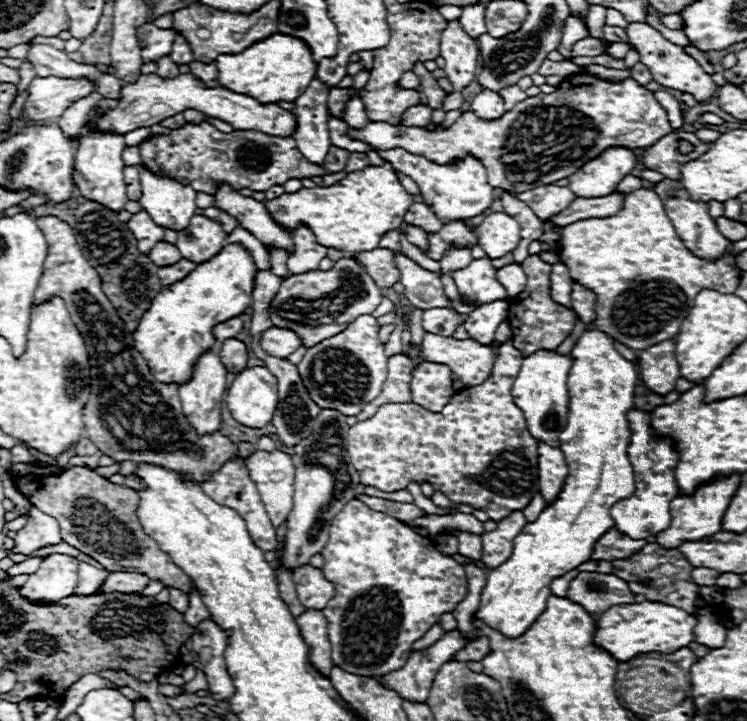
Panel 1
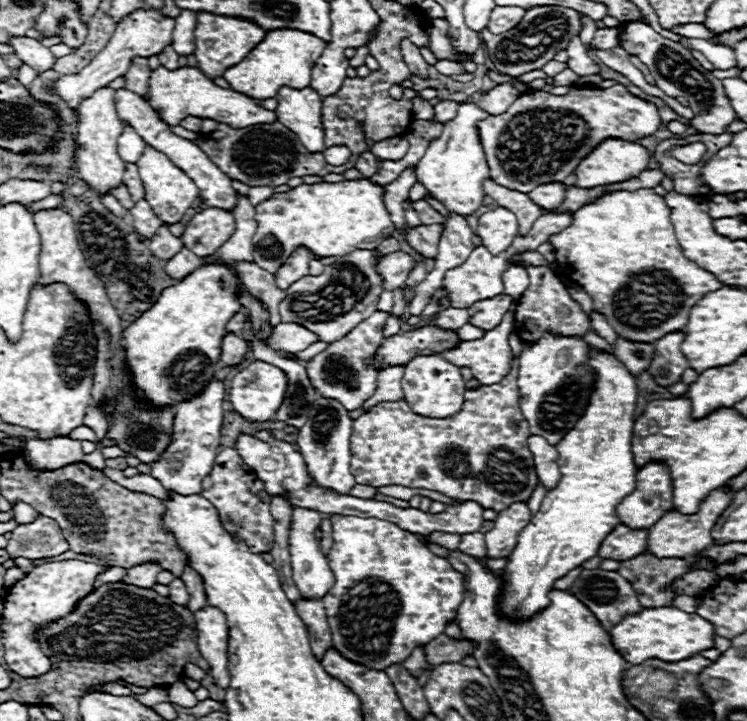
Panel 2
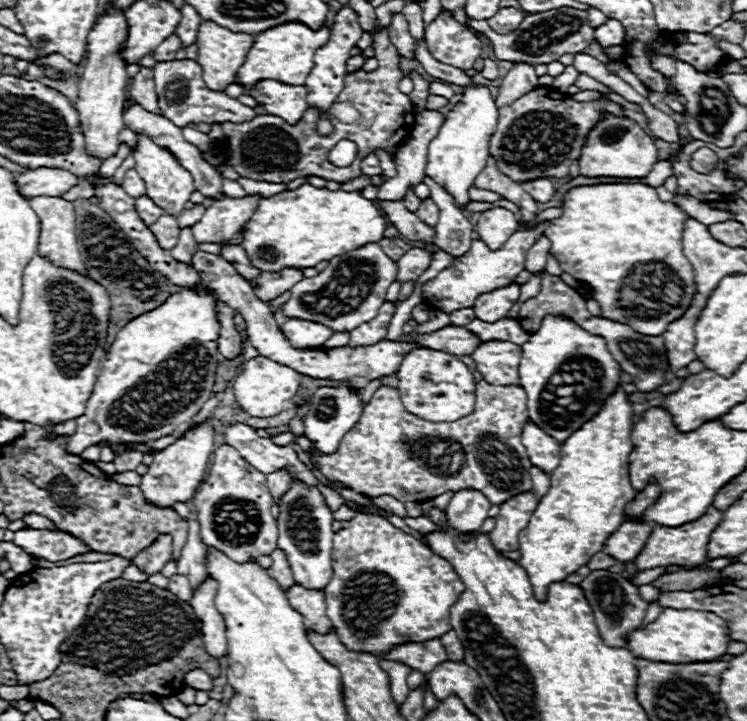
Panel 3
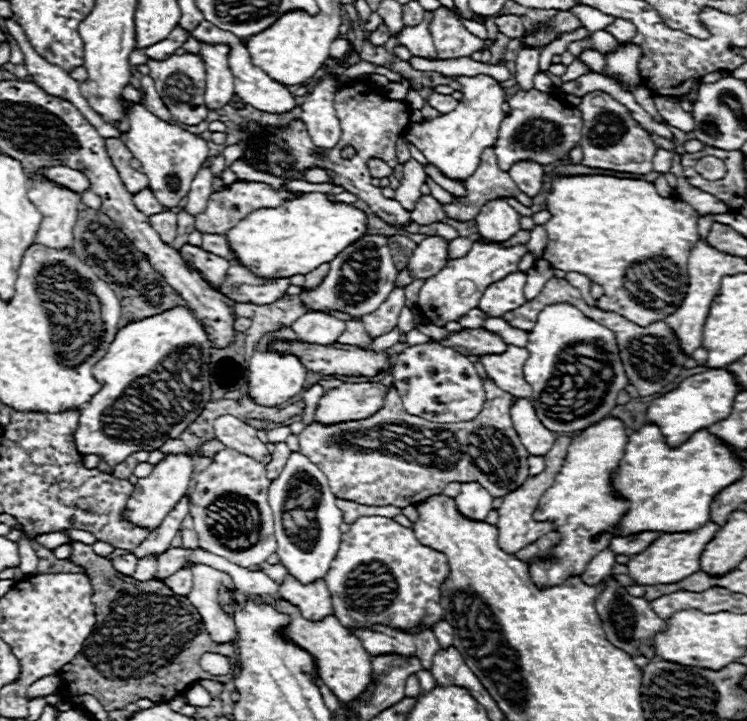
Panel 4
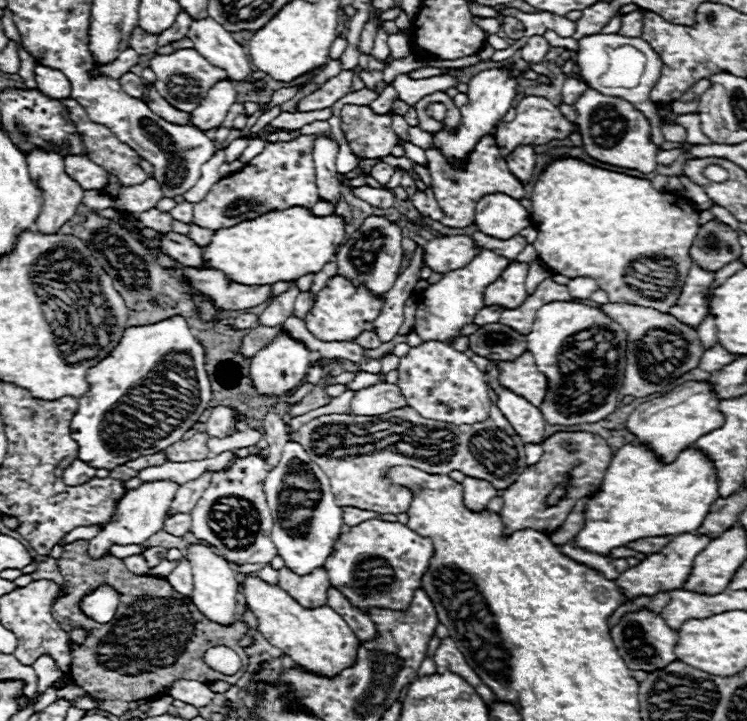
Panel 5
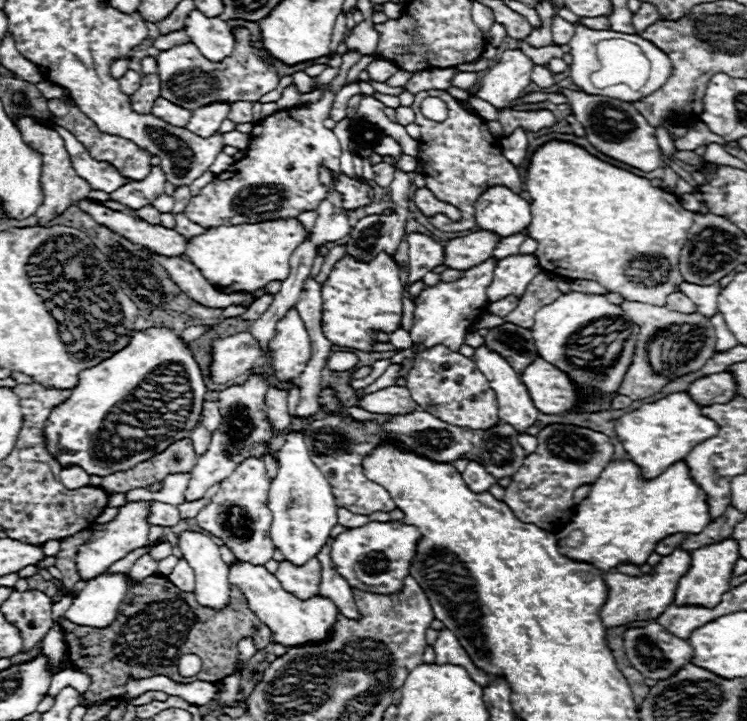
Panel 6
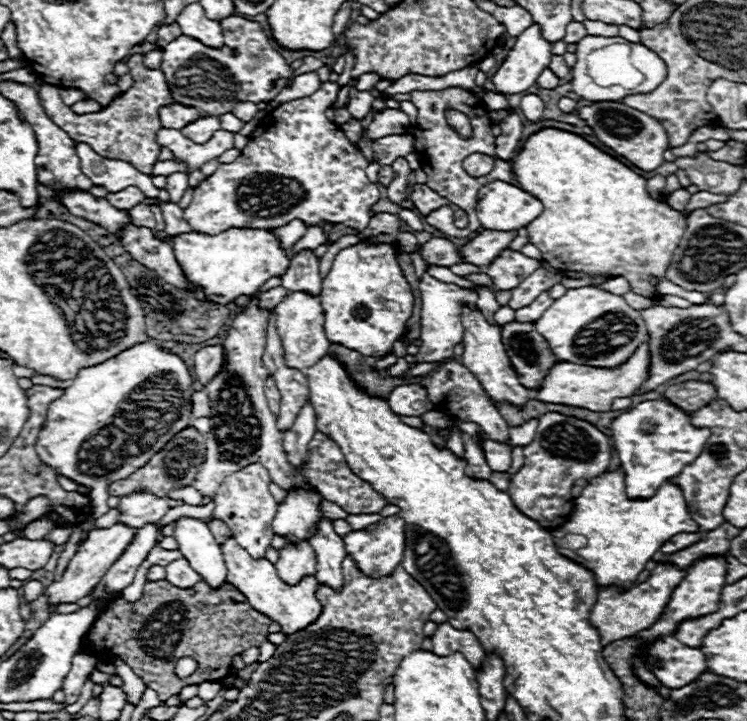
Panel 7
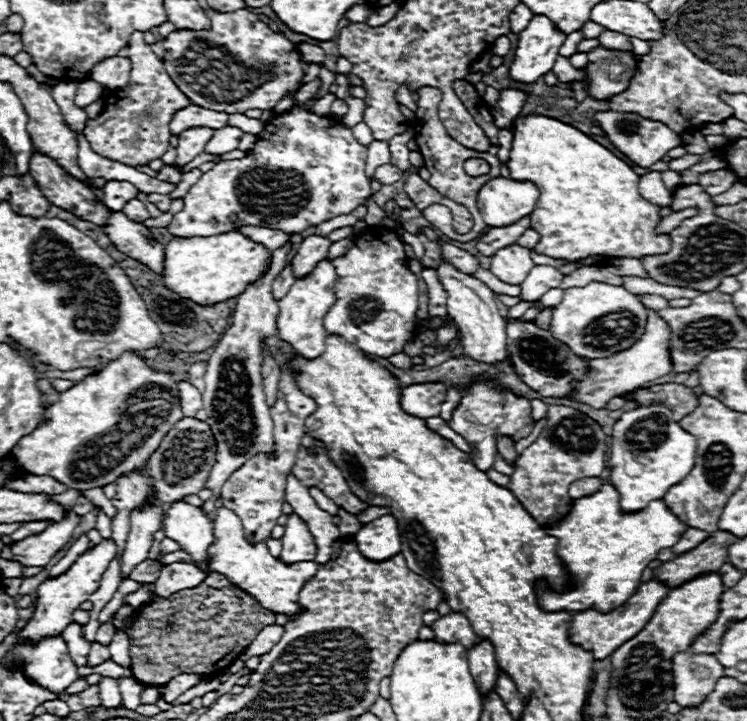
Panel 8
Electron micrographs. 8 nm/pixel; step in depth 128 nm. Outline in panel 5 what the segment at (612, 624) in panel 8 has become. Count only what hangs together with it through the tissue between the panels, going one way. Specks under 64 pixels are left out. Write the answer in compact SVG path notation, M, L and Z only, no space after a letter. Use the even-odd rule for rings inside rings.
M682 534L682 536L674 536L672 542L668 546L664 546L660 552L654 552L654 554L648 554L644 560L640 560L638 566L634 568L628 568L626 572L622 572L616 582L618 586L622 586L624 594L628 598L636 598L636 596L652 596L656 592L662 592L662 590L674 590L674 588L680 588L690 572L692 572L692 564L694 564L694 558L710 544L714 536L706 536L706 534Z

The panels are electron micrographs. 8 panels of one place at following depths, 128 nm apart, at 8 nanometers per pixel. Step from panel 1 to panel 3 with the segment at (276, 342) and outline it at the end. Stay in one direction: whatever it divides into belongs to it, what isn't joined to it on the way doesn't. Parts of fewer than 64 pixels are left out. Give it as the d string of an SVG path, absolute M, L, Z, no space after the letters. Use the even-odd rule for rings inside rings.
M300 318L286 320L280 330L294 348L320 348L334 334L326 326L318 326L316 322L306 322Z

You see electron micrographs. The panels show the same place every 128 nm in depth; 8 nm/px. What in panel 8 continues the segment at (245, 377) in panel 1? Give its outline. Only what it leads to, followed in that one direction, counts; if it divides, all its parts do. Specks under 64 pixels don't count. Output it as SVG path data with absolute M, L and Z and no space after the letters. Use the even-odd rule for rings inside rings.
M320 262L318 270L310 274L308 278L296 280L294 286L290 288L290 294L278 302L280 312L278 312L278 338L288 342L296 354L302 358L318 358L324 352L326 346L326 330L322 324L324 314L328 308L334 304L334 282L336 282L336 272L332 262Z

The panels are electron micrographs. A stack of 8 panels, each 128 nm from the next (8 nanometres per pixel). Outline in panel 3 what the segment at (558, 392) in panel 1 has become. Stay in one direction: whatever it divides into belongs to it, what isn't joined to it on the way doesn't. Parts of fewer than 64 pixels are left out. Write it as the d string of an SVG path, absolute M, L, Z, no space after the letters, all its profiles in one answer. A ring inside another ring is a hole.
M550 316L542 320L542 326L530 340L522 346L522 360L518 366L520 386L526 390L526 408L530 422L550 434L554 440L564 442L574 430L588 422L602 406L616 386L620 384L620 366L614 362L612 354L606 350L604 338L586 334L580 326L566 318ZM570 372L576 378L570 396L558 396L556 388L546 388L554 374Z

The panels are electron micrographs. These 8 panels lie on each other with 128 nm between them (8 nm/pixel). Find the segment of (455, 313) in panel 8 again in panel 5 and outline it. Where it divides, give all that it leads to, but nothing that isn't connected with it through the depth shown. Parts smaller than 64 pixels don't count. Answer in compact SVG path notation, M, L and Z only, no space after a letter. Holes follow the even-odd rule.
M492 362L488 364L486 374L488 374L488 382L494 386L494 390L500 396L498 408L502 410L502 414L506 414L506 420L520 434L522 442L524 444L542 444L546 440L546 436L544 436L546 424L542 418L542 412L528 400L518 398L514 392L498 386L498 368Z

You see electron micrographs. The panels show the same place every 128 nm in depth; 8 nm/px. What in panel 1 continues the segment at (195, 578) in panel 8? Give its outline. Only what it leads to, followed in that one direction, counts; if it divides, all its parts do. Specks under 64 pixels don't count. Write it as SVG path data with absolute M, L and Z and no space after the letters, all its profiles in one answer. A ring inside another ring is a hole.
M170 588L170 602L168 602L174 610L178 610L180 614L186 612L188 608L188 596L182 592L182 590L176 590L176 588Z

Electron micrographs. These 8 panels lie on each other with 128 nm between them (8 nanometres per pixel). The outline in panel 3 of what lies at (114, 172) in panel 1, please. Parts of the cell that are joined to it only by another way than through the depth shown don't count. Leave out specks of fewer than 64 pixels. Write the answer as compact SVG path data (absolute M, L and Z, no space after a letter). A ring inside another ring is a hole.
M112 10L108 16L100 18L98 24L88 34L88 64L84 68L84 76L78 84L78 100L76 110L82 124L82 134L86 138L86 154L106 160L118 152L118 132L124 128L122 122L122 104L126 100L126 64L118 56L120 44L126 40L128 24L124 20L122 10Z

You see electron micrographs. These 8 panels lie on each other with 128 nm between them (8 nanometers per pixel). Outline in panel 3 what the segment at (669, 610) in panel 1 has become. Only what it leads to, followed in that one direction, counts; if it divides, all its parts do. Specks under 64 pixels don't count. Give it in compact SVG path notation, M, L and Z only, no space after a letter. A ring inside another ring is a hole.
M676 610L664 612L650 624L636 628L628 634L626 644L636 658L654 660L654 662L712 662L718 656L726 654L726 644L730 642L726 622L712 612L698 610Z

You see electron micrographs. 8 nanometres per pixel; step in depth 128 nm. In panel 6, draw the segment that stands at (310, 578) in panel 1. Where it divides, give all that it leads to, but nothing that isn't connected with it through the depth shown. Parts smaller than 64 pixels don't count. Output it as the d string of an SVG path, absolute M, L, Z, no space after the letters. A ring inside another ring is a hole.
M288 434L286 444L278 452L278 462L278 474L270 482L268 490L268 508L272 510L270 538L288 562L294 566L304 566L330 540L330 532L338 524L338 506L334 504L328 478L308 456L304 434Z

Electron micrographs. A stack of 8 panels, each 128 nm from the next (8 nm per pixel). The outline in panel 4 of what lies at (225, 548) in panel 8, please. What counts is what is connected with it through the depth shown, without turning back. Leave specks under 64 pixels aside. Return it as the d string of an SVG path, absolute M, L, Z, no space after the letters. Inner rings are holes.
M264 596L260 598L272 606L276 606L282 612L288 612L292 616L290 626L286 628L286 638L294 640L298 646L302 646L304 650L308 650L318 664L318 672L320 678L324 680L324 684L336 694L336 698L344 704L354 702L358 696L362 696L366 692L366 688L372 684L372 664L370 664L370 654L362 648L362 642L352 636L334 616L326 616L320 622L312 622L302 618L300 610L294 608L292 604L288 604L282 598L272 598L272 596Z

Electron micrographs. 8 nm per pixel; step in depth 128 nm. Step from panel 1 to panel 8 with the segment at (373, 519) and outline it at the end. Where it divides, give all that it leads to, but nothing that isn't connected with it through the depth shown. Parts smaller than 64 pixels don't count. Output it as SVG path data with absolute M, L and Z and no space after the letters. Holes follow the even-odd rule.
M382 516L362 526L354 534L358 550L370 562L390 560L400 552L400 532L394 516Z

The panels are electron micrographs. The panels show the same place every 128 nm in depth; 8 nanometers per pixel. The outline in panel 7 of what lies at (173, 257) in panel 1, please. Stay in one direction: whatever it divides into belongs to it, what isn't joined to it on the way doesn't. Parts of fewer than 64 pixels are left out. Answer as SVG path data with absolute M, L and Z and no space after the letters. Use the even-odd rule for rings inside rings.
M138 204L138 206L130 208L130 216L132 216L132 222L136 226L146 226L150 230L156 228L156 220L154 220L154 214L152 214L148 204Z

